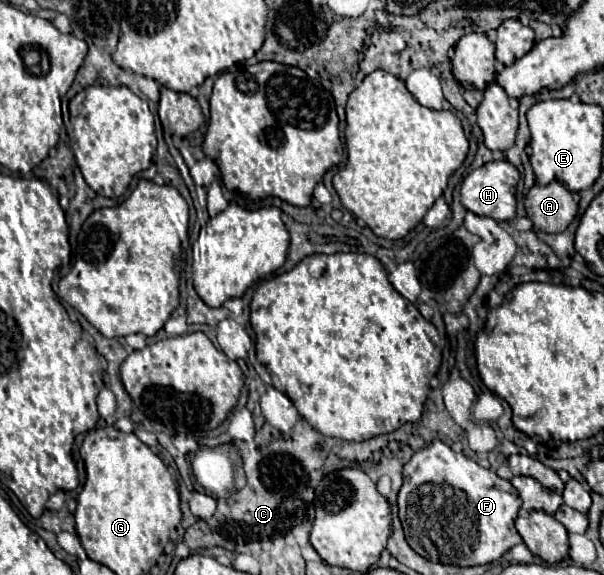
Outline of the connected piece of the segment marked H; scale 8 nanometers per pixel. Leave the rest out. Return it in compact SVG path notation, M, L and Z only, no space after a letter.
M487 162L481 168L467 174L461 184L461 204L477 216L489 216L493 220L505 222L515 218L515 186L519 182L519 170L507 162Z

